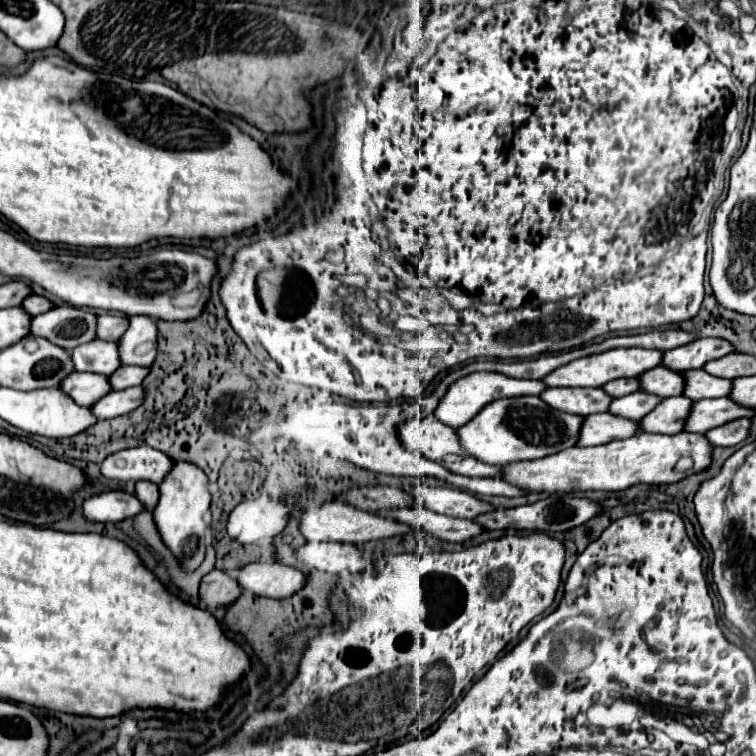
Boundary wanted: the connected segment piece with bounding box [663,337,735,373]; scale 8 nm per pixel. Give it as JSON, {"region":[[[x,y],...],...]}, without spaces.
{"region":[[[697,339],[685,347],[677,347],[673,351],[665,351],[663,365],[673,371],[689,371],[689,369],[703,369],[707,361],[725,357],[729,353],[735,353],[735,347],[727,339]]]}

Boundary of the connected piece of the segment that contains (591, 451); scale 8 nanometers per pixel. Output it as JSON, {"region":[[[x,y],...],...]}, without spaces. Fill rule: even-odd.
{"region":[[[637,433],[623,441],[613,441],[599,447],[571,447],[569,451],[559,451],[545,459],[535,459],[533,463],[511,463],[505,467],[501,479],[517,483],[519,487],[531,489],[535,493],[579,493],[579,491],[621,491],[637,483],[661,485],[675,483],[693,473],[701,473],[711,465],[713,445],[701,433],[677,433],[677,435],[657,435],[657,433]],[[683,457],[693,459],[691,471],[677,471],[677,463]]]}

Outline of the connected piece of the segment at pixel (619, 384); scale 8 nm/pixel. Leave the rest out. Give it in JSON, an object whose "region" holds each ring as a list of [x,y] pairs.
{"region":[[[617,379],[613,383],[607,383],[603,389],[609,391],[609,395],[613,397],[623,397],[623,395],[629,395],[629,393],[635,393],[639,391],[639,379]]]}

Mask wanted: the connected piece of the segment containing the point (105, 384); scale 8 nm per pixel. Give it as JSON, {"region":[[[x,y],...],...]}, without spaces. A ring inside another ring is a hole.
{"region":[[[77,371],[73,375],[69,375],[69,377],[65,377],[59,387],[67,395],[71,395],[77,405],[85,405],[85,407],[95,405],[101,397],[105,397],[109,391],[113,391],[107,375],[101,375],[101,373],[77,373]]]}

